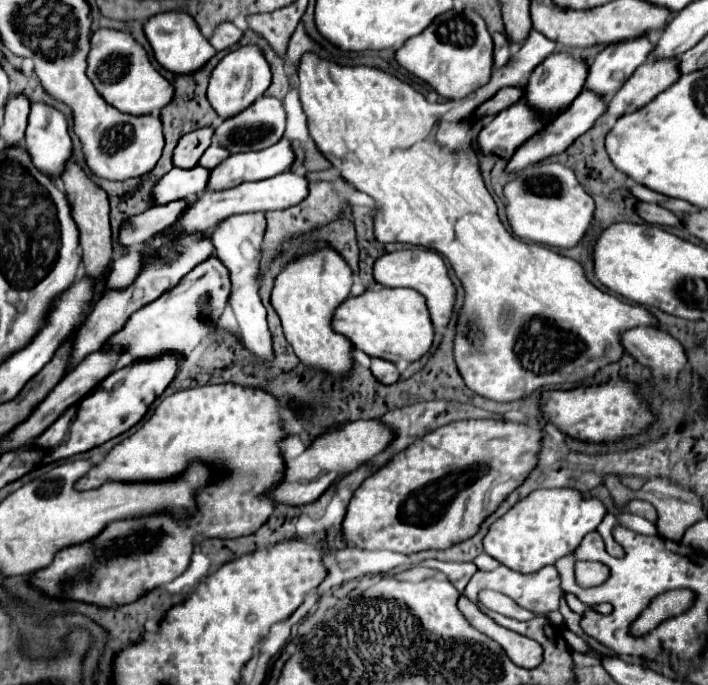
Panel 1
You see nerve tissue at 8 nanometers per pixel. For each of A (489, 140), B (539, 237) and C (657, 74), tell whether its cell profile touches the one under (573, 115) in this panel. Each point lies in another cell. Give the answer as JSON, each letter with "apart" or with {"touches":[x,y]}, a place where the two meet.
{"A":{"touches":[529,137]},"B":{"touches":[526,167]},"C":{"touches":[605,106]}}

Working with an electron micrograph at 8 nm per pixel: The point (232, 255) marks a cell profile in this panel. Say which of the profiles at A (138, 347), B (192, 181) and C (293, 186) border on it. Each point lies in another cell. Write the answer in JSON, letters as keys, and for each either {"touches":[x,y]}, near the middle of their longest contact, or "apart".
{"A":{"touches":[229,275]},"B":"apart","C":{"touches":[235,213]}}

